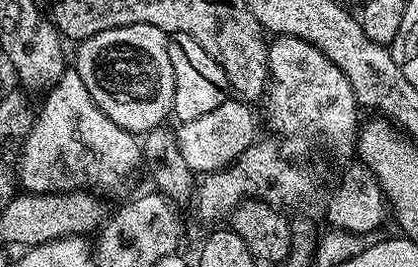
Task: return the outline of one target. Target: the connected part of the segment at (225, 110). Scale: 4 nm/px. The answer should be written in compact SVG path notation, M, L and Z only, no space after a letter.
M227 100L220 104L220 108L212 108L208 116L199 116L196 120L188 120L177 127L178 147L180 156L184 156L184 164L195 175L205 176L214 173L215 170L225 170L242 155L246 149L254 145L256 135L254 135L254 114L249 110L247 103L242 100Z

